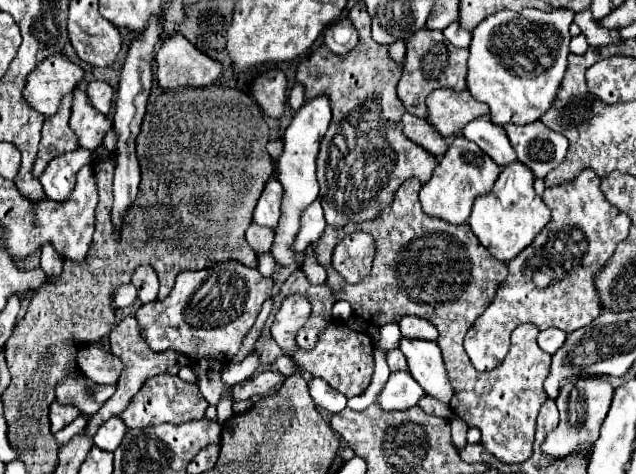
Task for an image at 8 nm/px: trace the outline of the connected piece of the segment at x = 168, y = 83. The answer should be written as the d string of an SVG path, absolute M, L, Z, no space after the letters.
M182 34L168 36L156 50L156 82L164 90L178 90L184 86L210 86L222 78L222 64L194 48Z

